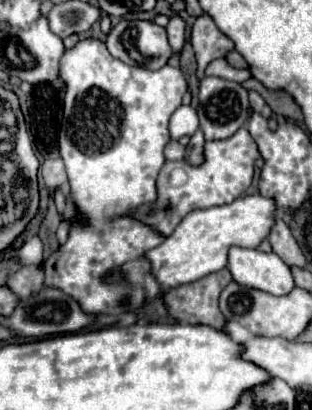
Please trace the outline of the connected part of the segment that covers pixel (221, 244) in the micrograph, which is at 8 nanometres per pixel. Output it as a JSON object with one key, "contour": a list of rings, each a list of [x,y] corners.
{"contour":[[[260,193],[242,195],[232,203],[198,209],[186,215],[186,219],[176,227],[176,231],[164,239],[158,247],[148,251],[148,259],[152,263],[154,275],[164,291],[198,281],[214,271],[220,271],[228,263],[230,247],[252,247],[268,239],[274,223],[276,223],[278,205],[270,197],[262,197]]]}

